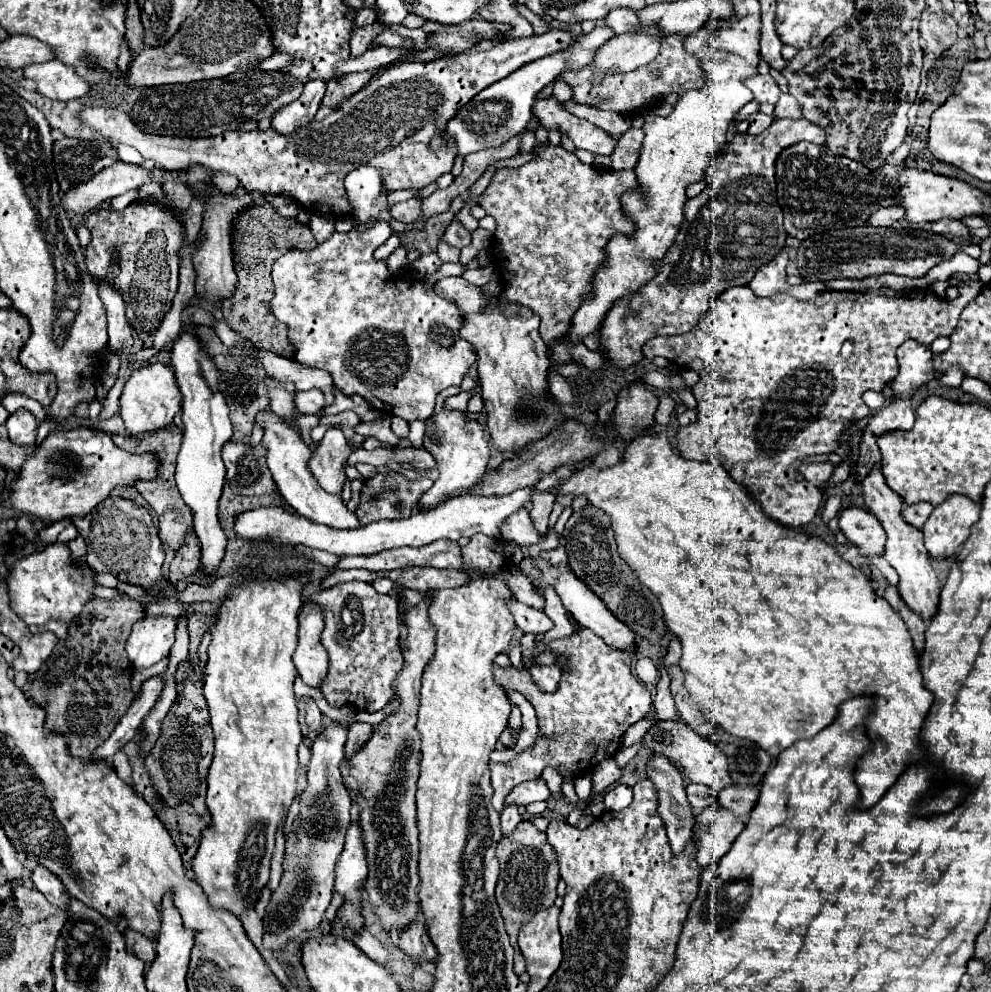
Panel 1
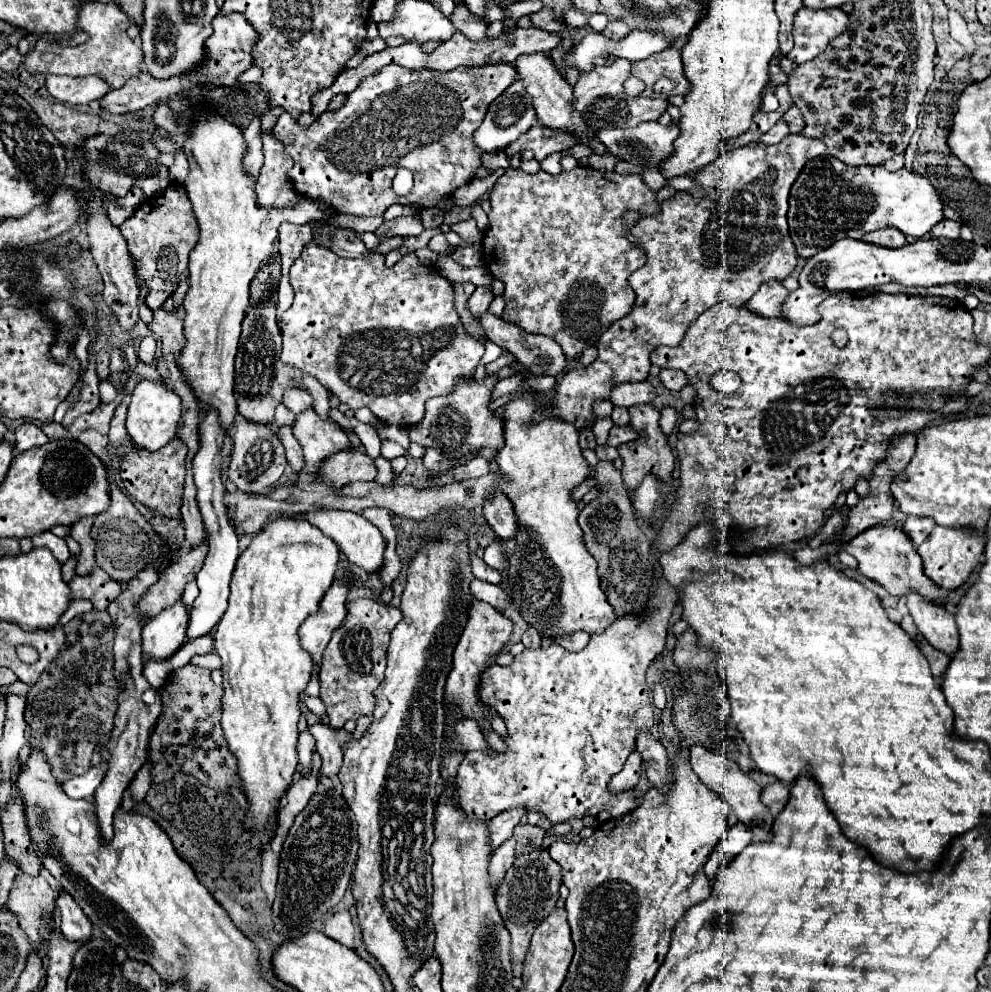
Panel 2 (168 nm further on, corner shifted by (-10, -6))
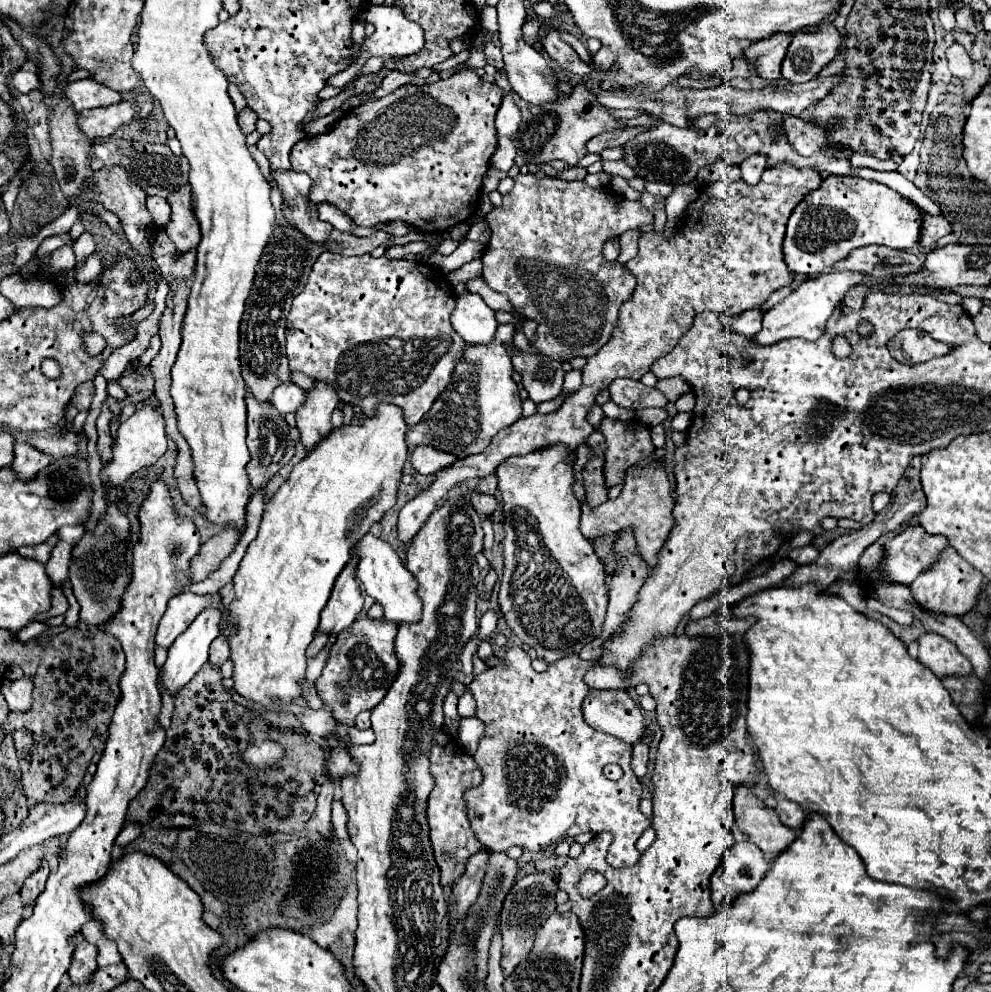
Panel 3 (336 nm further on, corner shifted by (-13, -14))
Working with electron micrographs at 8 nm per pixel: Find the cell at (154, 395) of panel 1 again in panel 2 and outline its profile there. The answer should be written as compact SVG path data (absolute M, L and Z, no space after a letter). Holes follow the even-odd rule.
M140 380L132 392L126 428L138 446L148 448L148 450L158 450L164 444L168 444L168 440L176 438L180 416L182 416L182 400L180 400L180 396L176 396L176 392L172 388L168 388L164 382Z

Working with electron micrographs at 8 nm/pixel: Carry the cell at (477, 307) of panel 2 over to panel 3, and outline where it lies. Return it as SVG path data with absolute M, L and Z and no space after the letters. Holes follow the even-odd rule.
M463 292L455 296L455 310L451 314L451 324L455 332L467 344L487 344L493 340L497 330L495 312L483 302L479 294Z

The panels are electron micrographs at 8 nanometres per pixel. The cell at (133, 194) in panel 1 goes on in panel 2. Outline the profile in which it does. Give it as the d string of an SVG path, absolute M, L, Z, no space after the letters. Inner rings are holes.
M179 150L174 157L174 163L169 167L172 182L183 184L189 174L189 163L183 150Z

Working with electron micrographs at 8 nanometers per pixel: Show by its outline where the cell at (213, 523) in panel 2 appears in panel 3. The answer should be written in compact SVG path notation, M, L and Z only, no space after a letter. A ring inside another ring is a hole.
M207 608L207 610L201 612L201 614L195 618L195 622L169 646L167 660L165 660L165 664L161 666L161 682L163 682L167 694L175 696L175 694L199 672L199 668L207 662L207 658L209 658L209 644L219 636L217 624L219 624L219 610Z

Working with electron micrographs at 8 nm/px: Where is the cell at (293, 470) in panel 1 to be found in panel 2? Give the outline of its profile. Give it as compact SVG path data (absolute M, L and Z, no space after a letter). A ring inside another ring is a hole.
M320 508L320 510L306 512L306 520L310 524L318 526L326 536L330 536L338 544L338 548L348 556L350 562L358 564L360 568L364 568L368 572L374 572L374 570L382 568L382 556L384 556L386 542L384 542L380 530L372 522L368 522L362 514L346 512L346 510L326 510L326 508Z

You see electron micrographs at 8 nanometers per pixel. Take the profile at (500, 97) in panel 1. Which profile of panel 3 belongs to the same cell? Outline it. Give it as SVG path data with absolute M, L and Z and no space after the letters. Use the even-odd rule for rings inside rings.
M505 94L501 98L501 106L495 114L495 128L497 128L497 136L515 136L515 132L519 130L519 108L515 108L515 102L509 94Z

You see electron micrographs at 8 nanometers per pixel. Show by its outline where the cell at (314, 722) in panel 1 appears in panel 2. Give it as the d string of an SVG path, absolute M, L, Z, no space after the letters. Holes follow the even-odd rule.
M326 724L310 726L310 734L316 738L316 748L318 748L318 754L322 756L320 774L324 776L338 774L342 758L344 758L344 744L352 740L352 734L344 730L334 732Z

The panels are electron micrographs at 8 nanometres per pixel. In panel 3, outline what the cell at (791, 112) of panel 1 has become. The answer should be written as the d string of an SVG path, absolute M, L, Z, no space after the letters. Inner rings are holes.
M753 156L751 160L745 160L741 164L741 178L745 184L757 184L761 180L763 170L765 170L765 158Z

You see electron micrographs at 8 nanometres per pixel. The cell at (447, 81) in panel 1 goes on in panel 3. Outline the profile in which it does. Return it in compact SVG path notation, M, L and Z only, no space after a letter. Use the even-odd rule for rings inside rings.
M467 68L467 70L461 70L461 72L455 72L451 74L447 80L439 80L435 84L425 84L425 86L411 86L411 84L405 84L401 86L399 90L395 90L393 94L385 96L385 98L379 98L379 100L367 100L365 104L361 104L359 108L353 108L349 112L345 112L345 116L341 120L337 120L337 124L325 132L325 134L319 134L317 138L305 138L301 142L295 144L295 148L291 150L291 168L293 170L299 170L299 172L307 172L313 180L313 186L311 186L311 200L315 204L321 204L321 202L327 202L327 204L333 204L337 206L341 212L345 212L357 226L365 226L365 228L371 228L375 224L385 224L385 222L393 222L393 220L403 220L411 226L415 226L417 230L421 232L431 232L431 234L437 234L437 232L445 232L449 228L453 228L455 224L459 222L465 222L473 216L475 212L475 204L479 200L479 190L481 190L481 182L483 182L483 176L487 174L489 170L489 158L493 156L495 148L497 148L497 132L495 132L495 110L499 108L501 104L501 98L503 98L503 92L495 86L495 84L489 84L489 82L483 82L475 70Z

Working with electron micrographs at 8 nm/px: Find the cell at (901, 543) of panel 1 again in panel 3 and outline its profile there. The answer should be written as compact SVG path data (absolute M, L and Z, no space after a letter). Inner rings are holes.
M925 634L919 638L919 658L923 666L927 666L937 678L947 676L969 676L971 662L951 644L943 640L943 636Z

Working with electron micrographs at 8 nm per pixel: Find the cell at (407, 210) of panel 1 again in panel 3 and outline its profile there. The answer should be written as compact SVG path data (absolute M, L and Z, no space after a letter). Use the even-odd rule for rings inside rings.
M275 208L275 224L273 224L273 234L263 250L263 256L259 264L255 266L255 280L245 304L245 314L241 320L241 370L243 370L243 380L251 388L253 396L257 400L269 400L271 392L275 390L277 384L289 382L289 366L287 366L287 356L283 352L285 348L285 322L287 314L291 310L293 298L303 292L303 286L309 278L311 266L323 252L339 252L343 256L357 256L357 254L369 254L377 246L387 248L387 238L389 234L385 232L373 232L367 238L353 236L345 232L341 234L341 244L335 244L333 240L327 240L325 244L311 242L307 236L303 236L297 228L291 228L291 224L283 218L281 208Z

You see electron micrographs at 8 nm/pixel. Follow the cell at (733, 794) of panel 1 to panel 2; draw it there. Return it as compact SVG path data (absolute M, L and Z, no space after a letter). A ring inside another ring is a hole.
M774 782L762 790L760 800L770 808L772 816L778 816L780 810L784 808L784 804L788 802L788 794L790 794L788 786L784 786L782 782Z

